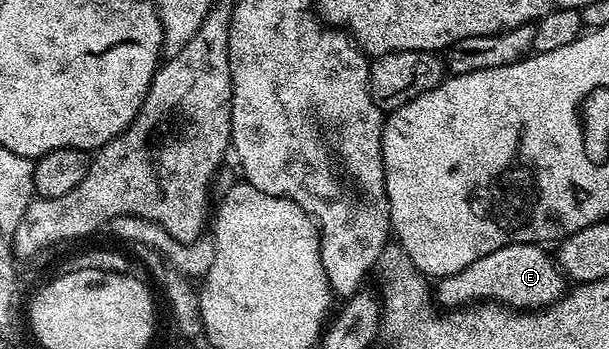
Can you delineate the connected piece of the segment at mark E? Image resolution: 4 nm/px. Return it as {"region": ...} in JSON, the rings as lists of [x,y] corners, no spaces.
{"region":[[[539,244],[502,246],[502,250],[494,250],[494,254],[486,254],[486,258],[478,258],[478,262],[470,262],[470,266],[466,266],[466,270],[458,270],[458,274],[439,277],[434,284],[435,303],[444,310],[455,310],[471,306],[477,302],[495,302],[504,305],[506,308],[515,308],[517,310],[543,310],[549,308],[554,301],[564,295],[566,277],[561,272],[555,259],[549,253],[547,256],[544,252],[547,251]]]}

